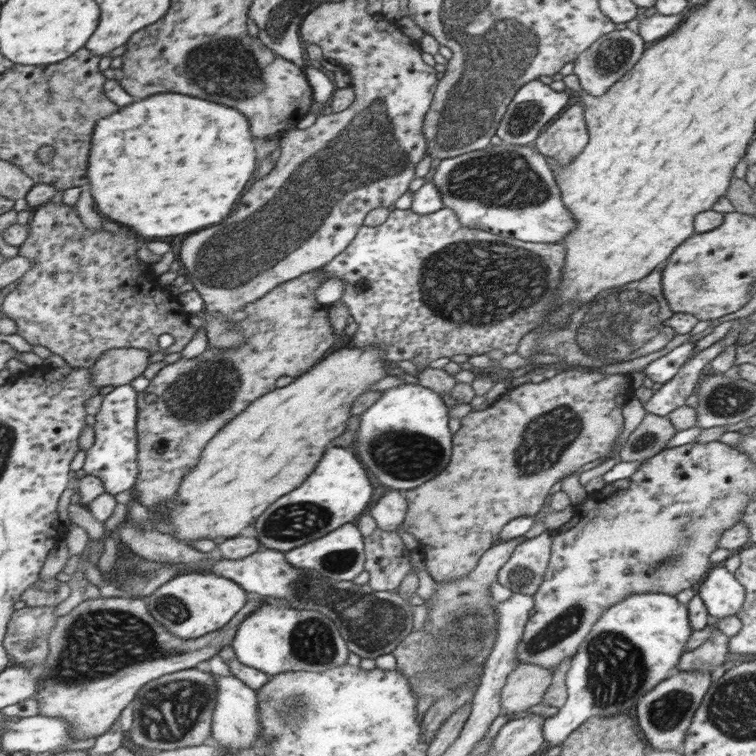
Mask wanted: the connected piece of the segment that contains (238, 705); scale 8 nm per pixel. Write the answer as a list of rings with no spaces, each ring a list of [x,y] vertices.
[[[215,675],[219,692],[214,712],[214,734],[211,742],[230,748],[251,748],[259,739],[261,723],[258,721],[258,699],[256,691],[235,675]]]

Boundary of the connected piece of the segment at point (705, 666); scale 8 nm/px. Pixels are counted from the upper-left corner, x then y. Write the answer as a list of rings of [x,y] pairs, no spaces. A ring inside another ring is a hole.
[[[709,620],[710,637],[697,648],[685,650],[675,665],[676,672],[698,671],[710,673],[723,664],[729,652],[729,638],[715,627],[715,620]]]

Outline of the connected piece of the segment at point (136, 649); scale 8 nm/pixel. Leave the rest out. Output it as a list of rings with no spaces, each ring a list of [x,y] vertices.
[[[119,596],[85,599],[73,610],[59,617],[50,632],[48,638],[50,653],[40,669],[43,672],[40,675],[40,691],[35,698],[39,703],[39,712],[43,716],[67,719],[72,724],[71,738],[74,741],[98,739],[117,724],[121,712],[138,697],[144,685],[162,676],[195,668],[197,664],[211,660],[213,656],[220,654],[225,646],[231,645],[239,627],[263,602],[263,600],[247,602],[234,620],[221,630],[205,634],[203,637],[186,639],[173,636],[163,623],[155,620],[147,604],[143,602],[143,598]]]

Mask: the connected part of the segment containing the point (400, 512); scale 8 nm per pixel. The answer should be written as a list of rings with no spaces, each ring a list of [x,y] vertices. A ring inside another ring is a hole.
[[[389,490],[387,494],[378,496],[368,515],[373,518],[377,528],[381,531],[391,532],[401,529],[405,517],[406,501],[401,492]]]

